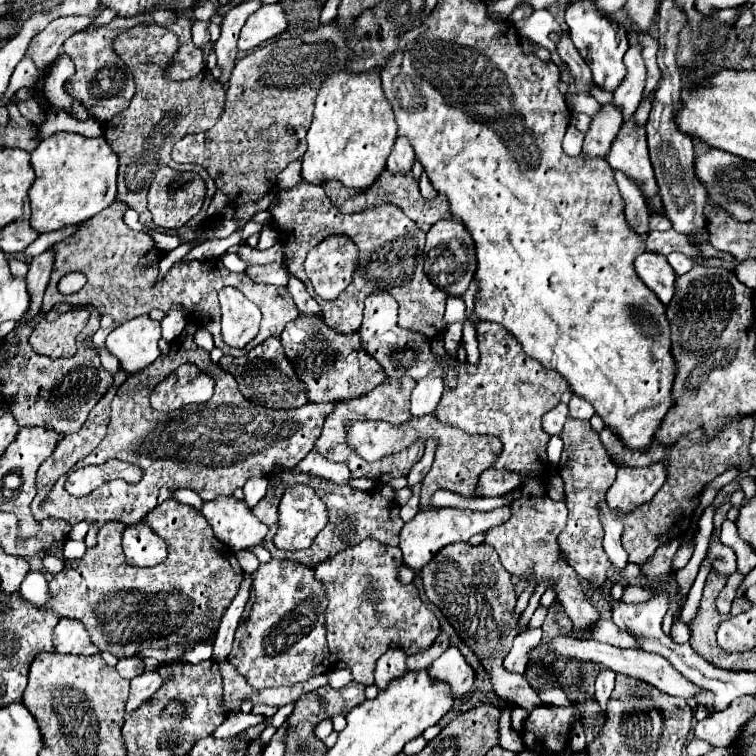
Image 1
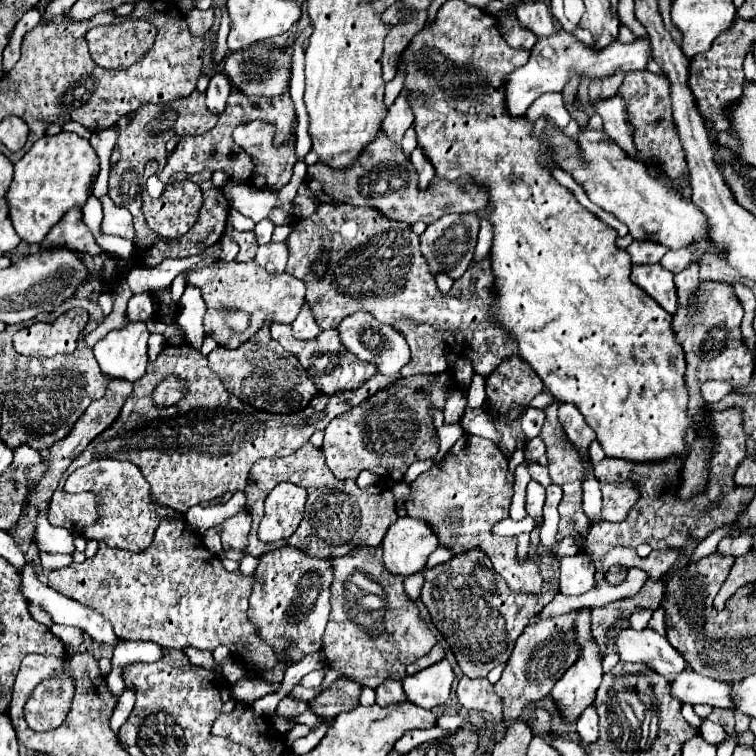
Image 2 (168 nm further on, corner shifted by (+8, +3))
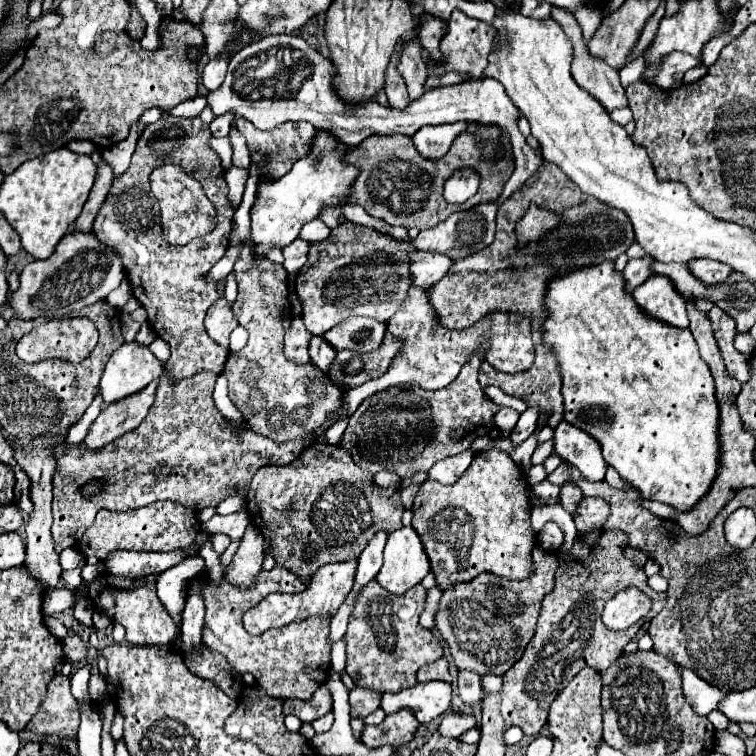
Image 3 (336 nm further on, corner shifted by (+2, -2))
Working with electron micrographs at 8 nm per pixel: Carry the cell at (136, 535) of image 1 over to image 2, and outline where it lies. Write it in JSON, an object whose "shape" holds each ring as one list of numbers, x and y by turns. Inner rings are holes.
{"shape":[[99,459,99,461,87,463,85,467,75,469,67,477,65,491,67,493,91,491,101,501,101,505,97,505,97,513,99,513,97,523,93,527,85,527,81,531,81,537,85,541,99,541,99,543,103,541,109,547,117,547,125,551,135,551,135,553,145,551,153,541,159,521,179,515,177,511,171,511,169,507,163,507,151,499,149,483,139,473,139,469,127,461]]}

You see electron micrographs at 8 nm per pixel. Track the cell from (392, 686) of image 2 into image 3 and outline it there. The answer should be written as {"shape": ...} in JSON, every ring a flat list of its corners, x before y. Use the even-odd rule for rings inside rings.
{"shape":[[401,708,399,712,387,714,385,720,379,726,371,726,363,732,363,742,369,748,379,748,385,744,391,746,401,746,407,744,417,730,419,722,413,716,413,712,409,708]]}

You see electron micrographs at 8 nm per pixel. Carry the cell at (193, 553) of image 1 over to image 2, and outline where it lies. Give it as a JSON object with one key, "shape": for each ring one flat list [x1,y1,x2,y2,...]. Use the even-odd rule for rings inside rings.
{"shape":[[183,517,163,521,155,531,151,547,147,547,147,551,143,553,129,553,99,543,99,551,95,557,87,559,85,563,73,563,65,569,51,571,49,575,51,589,99,611,105,619,111,621,115,635,121,639,151,641,169,649,197,647,213,651,215,647,225,645,237,659,243,659,257,669,271,669,285,657,285,653,275,653,269,643,263,643,259,631,247,619,247,599,251,595,253,583,255,575,243,575,239,569,227,573,221,561,203,549,201,535,189,529]]}

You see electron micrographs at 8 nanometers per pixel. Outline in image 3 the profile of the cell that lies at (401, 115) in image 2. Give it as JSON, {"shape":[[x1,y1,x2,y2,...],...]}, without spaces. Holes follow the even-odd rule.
{"shape":[[409,42,403,48,401,60,399,60,399,72,405,78,409,100,417,100,417,96,423,96,425,92,425,80,427,80,427,60,423,58,423,50,419,44]]}

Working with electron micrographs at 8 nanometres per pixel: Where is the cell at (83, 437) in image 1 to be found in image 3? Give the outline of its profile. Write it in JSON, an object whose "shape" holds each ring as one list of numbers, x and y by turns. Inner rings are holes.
{"shape":[[157,380,147,388,143,388,141,392,135,392,133,396,127,396,125,400,117,400,115,404,103,408,93,426,89,428,87,436,83,438,81,448,99,450,105,444,111,444,119,436,123,436,125,432,137,428,153,404,155,390,157,390]]}

